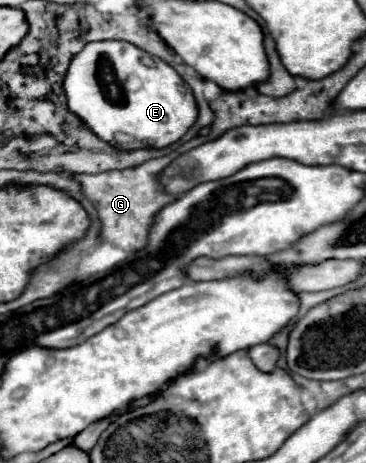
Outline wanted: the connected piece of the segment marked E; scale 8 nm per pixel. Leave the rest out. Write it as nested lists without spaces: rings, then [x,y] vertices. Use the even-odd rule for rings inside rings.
[[[88,42],[74,54],[62,84],[68,110],[100,140],[106,140],[124,152],[138,148],[166,148],[178,142],[198,116],[192,90],[178,72],[158,56],[150,56],[154,66],[146,66],[142,62],[144,56],[148,54],[130,42]]]

